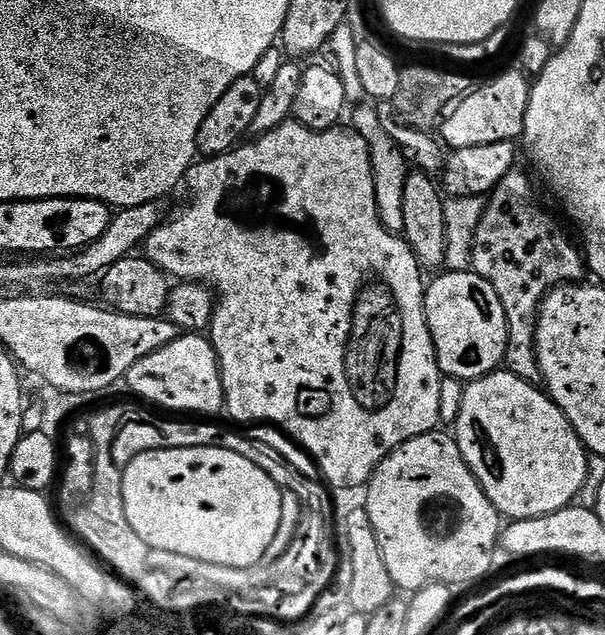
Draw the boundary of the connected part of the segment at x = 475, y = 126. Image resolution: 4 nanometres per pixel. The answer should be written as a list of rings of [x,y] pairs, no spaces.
[[[513,68],[497,76],[493,82],[477,85],[475,97],[469,98],[448,124],[439,129],[438,138],[449,151],[478,148],[478,144],[516,142],[523,135],[530,82],[519,69]]]

